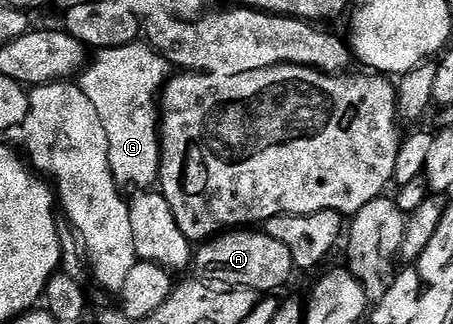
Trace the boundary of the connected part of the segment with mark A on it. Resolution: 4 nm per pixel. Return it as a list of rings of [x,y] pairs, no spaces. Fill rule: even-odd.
[[[240,227],[234,231],[224,231],[200,244],[193,253],[193,269],[200,278],[223,287],[240,285],[246,289],[264,291],[279,289],[291,273],[296,272],[289,247],[277,243],[266,231],[256,231],[251,227]]]

